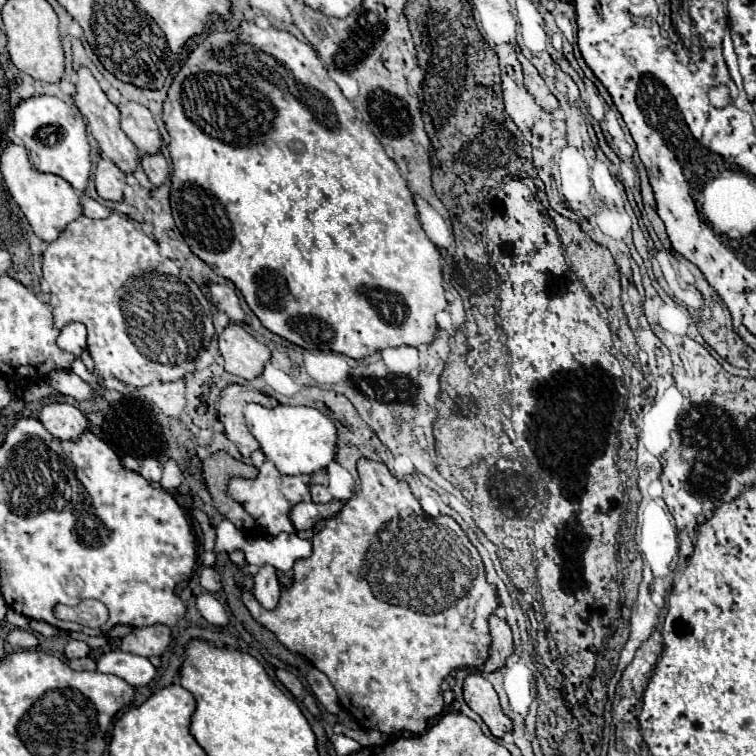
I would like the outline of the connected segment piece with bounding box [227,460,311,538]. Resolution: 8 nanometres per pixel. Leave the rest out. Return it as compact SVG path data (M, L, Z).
M265 460L263 466L259 468L259 476L253 480L247 478L231 478L227 484L227 494L239 502L255 520L255 530L251 532L253 536L279 536L281 532L287 534L295 534L295 526L289 518L291 508L299 502L309 502L311 494L307 484L303 484L303 480L299 476L283 476L277 472L277 468L273 466L273 462Z

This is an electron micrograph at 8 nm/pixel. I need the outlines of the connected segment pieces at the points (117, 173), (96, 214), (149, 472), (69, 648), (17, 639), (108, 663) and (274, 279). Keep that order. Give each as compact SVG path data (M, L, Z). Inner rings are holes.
M101 158L95 168L95 188L103 200L123 200L125 174L107 158Z
M87 196L81 198L81 206L83 206L83 214L89 216L89 218L107 218L111 214L105 206L101 206L99 202L95 202L95 200L87 198Z
M145 458L141 462L139 474L149 480L149 482L159 482L161 480L161 462L157 458Z
M69 640L69 642L65 644L65 656L67 656L69 660L73 660L73 658L85 658L87 654L89 654L89 646L87 646L85 642Z
M15 628L7 634L7 642L15 648L35 648L37 646L35 634L29 630L19 630L19 628Z
M113 650L109 654L103 654L97 660L97 670L105 674L115 674L131 686L145 686L155 676L155 666L147 658L123 650Z
M241 22L239 28L235 30L217 30L213 28L207 38L203 42L199 42L187 56L187 60L183 62L181 70L175 74L171 86L169 86L169 92L167 92L167 100L163 104L163 112L161 112L161 118L165 122L165 128L169 132L169 144L167 144L167 150L171 154L171 194L169 194L169 200L171 200L171 210L173 210L173 220L179 228L179 232L183 234L185 242L189 244L191 252L195 256L199 256L203 262L207 262L215 274L231 280L237 290L243 294L245 302L249 304L249 308L255 312L255 316L261 320L261 324L279 334L281 338L305 348L305 350L331 350L331 352L339 352L339 354L345 354L349 358L365 358L377 350L385 350L389 346L401 346L401 344L409 344L409 346L417 346L417 344L429 344L433 340L433 334L437 330L437 324L435 324L435 314L439 310L445 310L447 306L447 298L445 298L445 290L443 290L443 278L441 278L441 256L439 256L439 250L437 246L425 236L425 232L421 230L421 224L417 220L417 210L415 210L415 202L411 198L411 192L407 188L407 182L399 176L399 168L393 160L389 160L383 152L383 146L379 144L379 140L375 138L375 134L369 130L369 126L365 126L365 122L359 118L357 110L351 106L351 102L341 94L341 88L329 78L327 70L323 68L321 60L317 58L315 50L305 44L305 42L299 42L293 34L289 34L287 30L279 30L279 28L259 28L255 26L253 22Z

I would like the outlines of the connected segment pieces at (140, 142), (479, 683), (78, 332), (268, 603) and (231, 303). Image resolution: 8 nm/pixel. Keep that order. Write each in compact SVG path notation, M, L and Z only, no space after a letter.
M125 100L119 104L119 114L121 114L123 132L133 140L139 152L145 154L159 152L161 134L151 112L145 106Z
M469 674L463 682L463 698L467 706L483 718L483 722L489 726L491 734L501 738L511 730L511 720L501 712L499 698L495 688L489 680L485 680L481 674Z
M79 322L67 324L57 338L57 346L71 352L73 356L81 356L81 352L85 350L85 336L87 336L87 330L83 324Z
M261 566L261 570L253 576L255 580L255 588L253 588L253 596L257 598L257 602L265 608L265 610L275 610L277 602L279 602L279 584L277 584L277 576L275 576L275 568L273 566Z
M209 284L209 294L211 294L211 302L223 310L233 322L243 322L245 314L241 310L241 302L235 294L235 290L227 284Z

